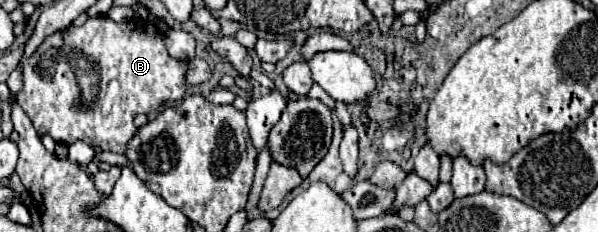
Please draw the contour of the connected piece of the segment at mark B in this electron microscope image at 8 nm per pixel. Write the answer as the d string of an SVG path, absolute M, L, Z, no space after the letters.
M97 16L77 28L59 30L45 38L23 66L23 90L17 96L17 104L33 122L35 130L53 136L55 142L73 144L75 140L83 140L89 146L123 154L131 134L137 130L133 124L135 114L149 114L161 104L183 98L187 92L187 68L187 60L177 60L167 52L163 34L157 32L155 24L141 18L117 24L109 16Z

